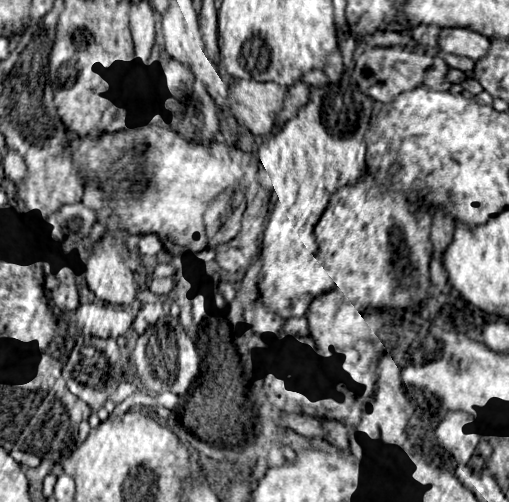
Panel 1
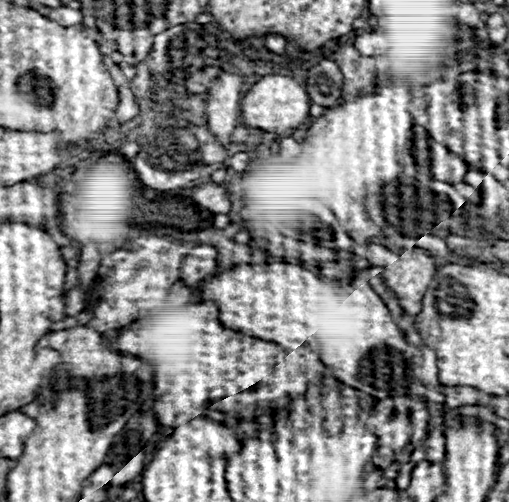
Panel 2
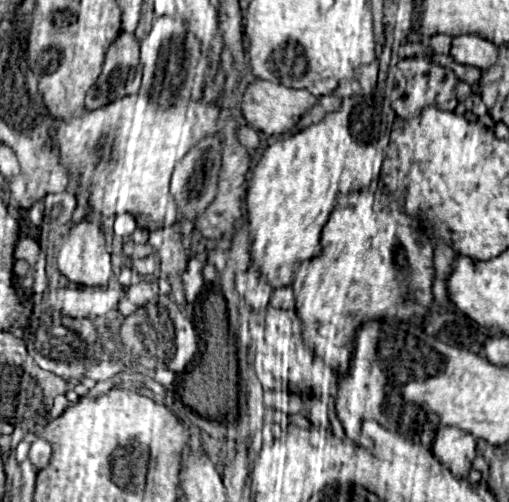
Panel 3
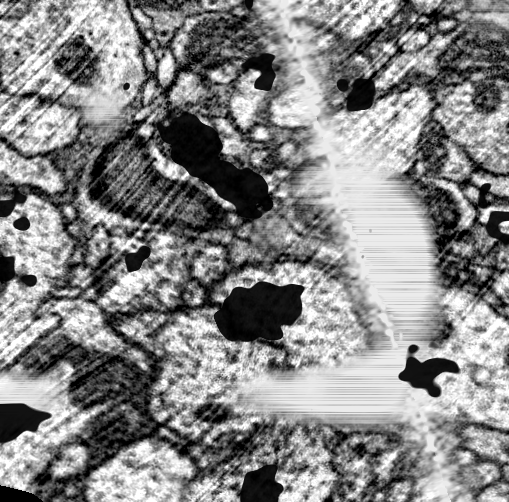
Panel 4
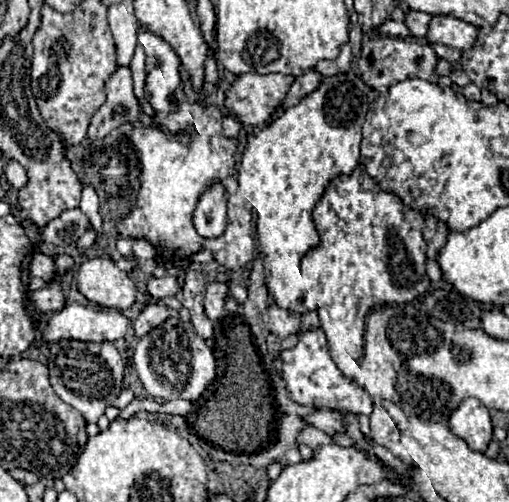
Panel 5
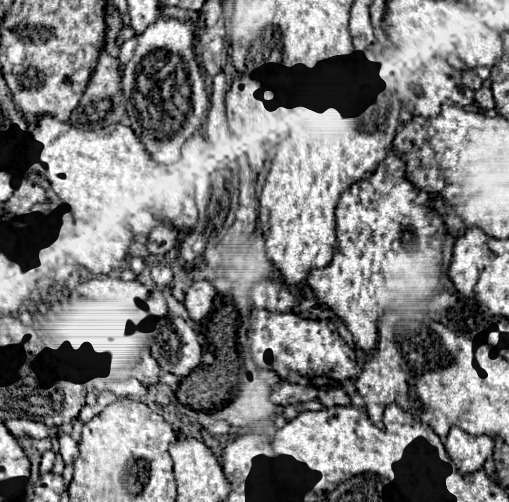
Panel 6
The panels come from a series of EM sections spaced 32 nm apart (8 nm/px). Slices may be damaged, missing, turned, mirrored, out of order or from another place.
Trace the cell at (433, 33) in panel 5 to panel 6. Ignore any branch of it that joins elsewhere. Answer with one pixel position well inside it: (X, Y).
(481, 46)

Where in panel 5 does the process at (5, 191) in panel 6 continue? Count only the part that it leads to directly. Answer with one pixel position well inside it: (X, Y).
(16, 175)

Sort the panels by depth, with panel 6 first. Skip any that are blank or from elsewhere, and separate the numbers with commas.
6, 2, 4, 3, 1, 5

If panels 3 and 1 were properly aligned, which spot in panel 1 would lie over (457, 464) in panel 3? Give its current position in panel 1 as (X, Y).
(458, 449)

